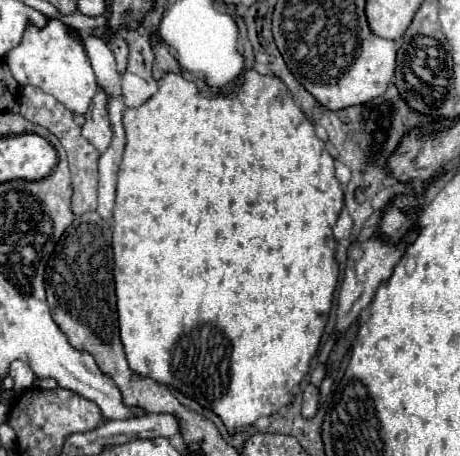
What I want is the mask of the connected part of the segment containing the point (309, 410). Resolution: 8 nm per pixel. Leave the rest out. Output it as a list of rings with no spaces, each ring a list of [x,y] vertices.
[[[311,384],[303,392],[303,416],[311,418],[313,412],[317,412],[317,406],[319,406],[319,388]]]

